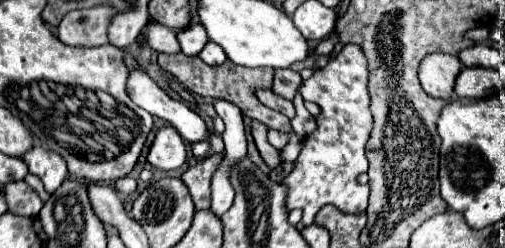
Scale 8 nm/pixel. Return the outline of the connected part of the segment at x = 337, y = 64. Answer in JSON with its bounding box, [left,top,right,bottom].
[282,44,372,226]

